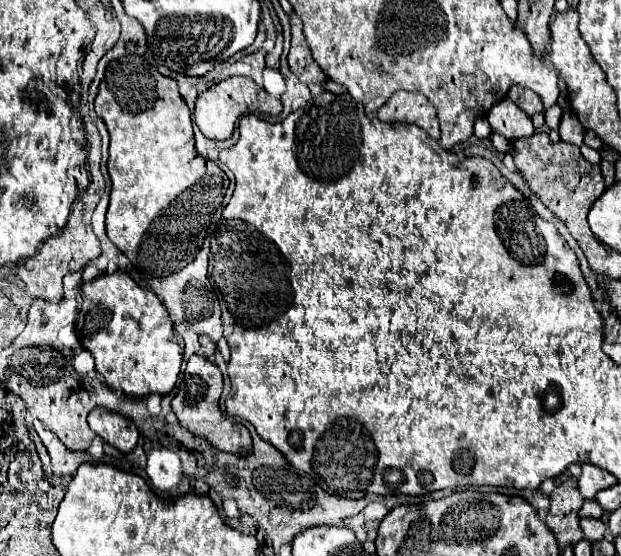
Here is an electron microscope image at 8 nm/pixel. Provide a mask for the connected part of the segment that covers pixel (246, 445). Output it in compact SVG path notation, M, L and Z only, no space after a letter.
M192 355L186 363L184 377L178 383L178 393L172 399L172 411L176 413L176 417L178 417L178 421L184 429L188 429L190 433L194 433L198 437L204 437L216 449L226 451L226 453L234 453L234 455L250 455L252 437L250 437L248 431L242 431L242 427L238 427L236 423L232 423L230 419L226 419L222 415L222 411L218 407L220 393L222 393L222 373L220 373L220 369L212 361L208 361L206 357Z

